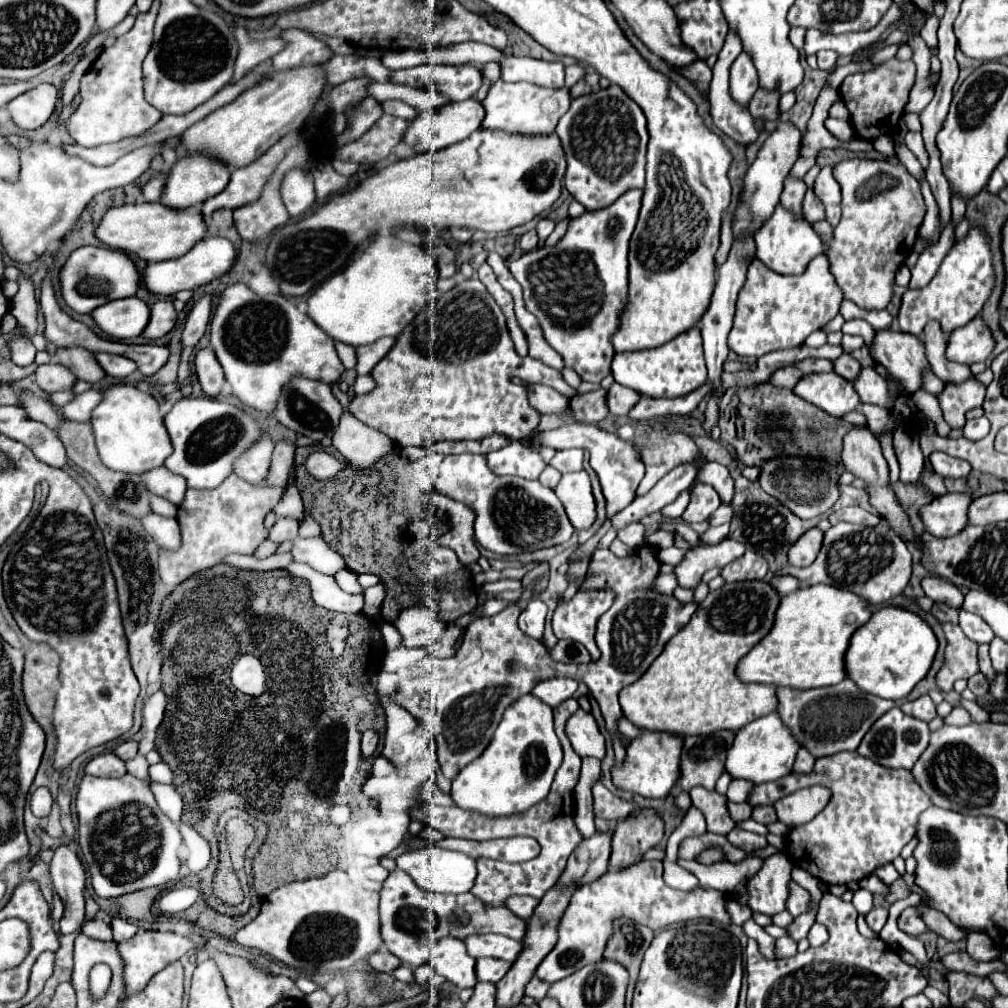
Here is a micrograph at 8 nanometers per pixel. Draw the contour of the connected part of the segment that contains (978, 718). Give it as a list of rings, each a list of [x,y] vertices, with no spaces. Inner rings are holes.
[[[961,698],[960,702],[962,707],[969,712],[972,721],[978,723],[990,721],[990,714],[980,708],[976,703],[966,700],[964,698]]]

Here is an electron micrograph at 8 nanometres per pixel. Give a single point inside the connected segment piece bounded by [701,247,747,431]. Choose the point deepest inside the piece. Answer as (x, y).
(717, 322)

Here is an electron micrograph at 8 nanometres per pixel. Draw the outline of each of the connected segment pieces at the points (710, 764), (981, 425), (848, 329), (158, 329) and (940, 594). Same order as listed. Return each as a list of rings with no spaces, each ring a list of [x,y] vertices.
[[[717,731],[713,735],[693,735],[685,737],[683,743],[683,753],[681,753],[681,779],[679,779],[679,789],[689,791],[691,787],[709,787],[715,789],[717,779],[725,771],[725,759],[727,751],[733,743],[733,731]]]
[[[987,417],[969,419],[969,421],[965,423],[965,427],[963,427],[963,435],[965,435],[967,439],[981,439],[981,437],[985,437],[985,435],[989,433],[989,429],[991,429],[991,423],[989,423]]]
[[[857,319],[857,321],[847,321],[841,331],[843,331],[843,333],[849,333],[849,335],[861,335],[868,349],[871,347],[875,335],[875,330],[871,329],[865,321],[859,321],[859,319]]]
[[[157,301],[151,307],[151,319],[149,319],[149,325],[143,335],[147,339],[159,339],[173,329],[175,321],[177,321],[177,311],[175,311],[173,303],[171,301]]]
[[[935,575],[933,577],[925,577],[921,581],[921,585],[923,585],[927,597],[931,597],[933,601],[939,601],[939,603],[945,603],[949,607],[961,609],[965,595],[963,595],[963,591],[957,585],[945,581],[941,577],[935,577]]]

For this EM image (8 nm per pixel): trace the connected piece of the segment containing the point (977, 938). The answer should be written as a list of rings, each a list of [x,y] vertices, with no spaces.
[[[971,933],[967,937],[967,953],[977,961],[999,959],[999,951],[993,945],[993,941],[987,935],[981,935],[981,933]]]

